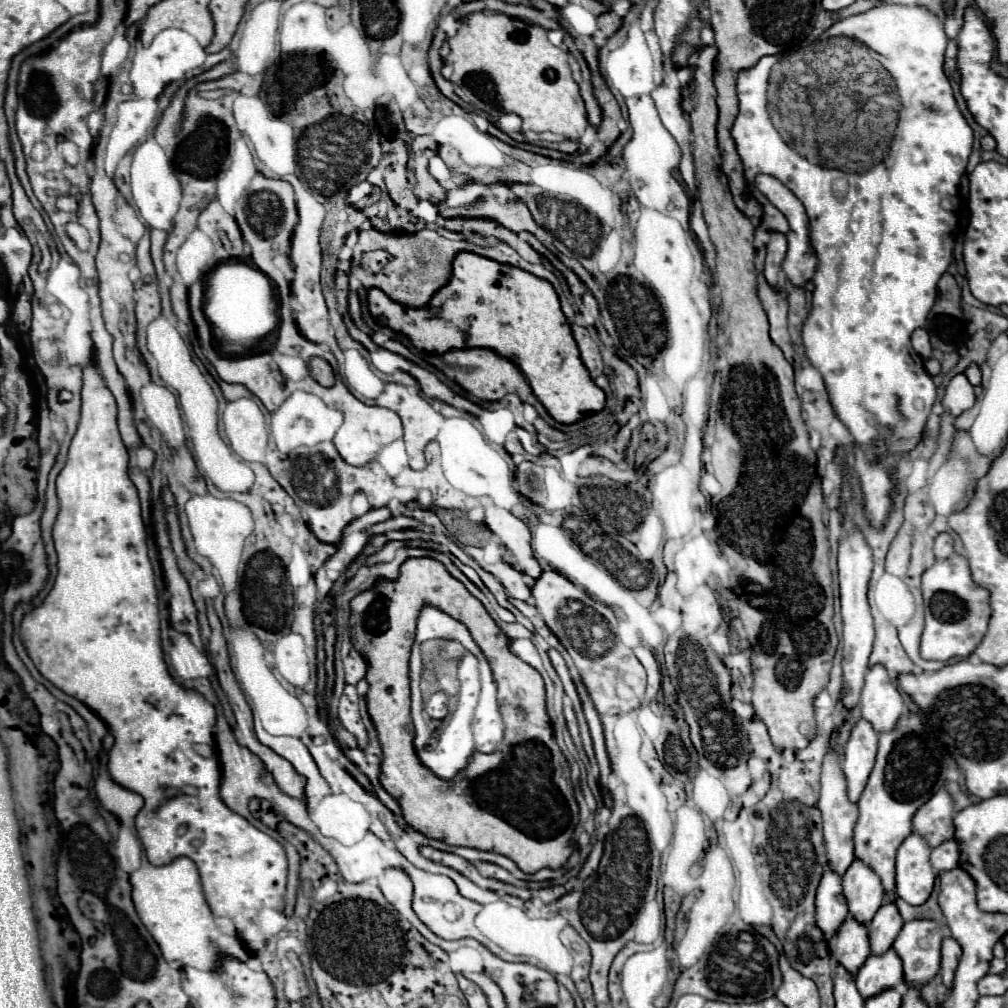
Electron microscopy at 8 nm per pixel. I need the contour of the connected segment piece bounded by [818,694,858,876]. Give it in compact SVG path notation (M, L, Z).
M842 694L840 700L836 704L836 710L832 714L832 736L828 742L828 752L824 756L822 762L822 790L820 790L820 802L818 808L822 812L822 820L824 820L824 840L826 840L826 852L828 852L828 864L842 876L846 872L846 868L850 866L850 862L854 860L854 824L858 820L858 806L854 802L848 800L846 794L846 778L842 774L842 754L836 750L836 738L838 738L838 730L844 726L846 720L850 720L854 714L858 714L858 706L854 710L848 710L846 706L842 706Z

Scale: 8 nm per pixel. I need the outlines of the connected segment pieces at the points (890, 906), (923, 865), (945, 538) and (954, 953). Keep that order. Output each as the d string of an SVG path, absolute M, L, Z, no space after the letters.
M884 902L878 912L874 914L872 918L872 924L870 924L870 946L872 946L872 952L874 954L882 954L886 952L894 938L898 936L898 932L902 930L904 926L904 920L898 912L898 906L896 902Z
M910 834L896 854L896 896L912 906L920 906L928 900L936 872L930 864L930 846L920 834Z
M940 534L934 542L934 554L938 560L944 560L948 556L954 554L954 542L952 542L952 536L950 534Z
M944 938L942 942L942 966L940 966L940 974L942 974L942 982L944 986L950 990L952 982L954 982L954 972L960 960L962 948L954 938Z

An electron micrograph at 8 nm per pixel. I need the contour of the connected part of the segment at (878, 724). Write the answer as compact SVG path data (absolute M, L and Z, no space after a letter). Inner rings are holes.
M882 664L868 670L860 694L860 708L862 718L866 718L876 732L892 730L898 718L904 714L902 694Z

